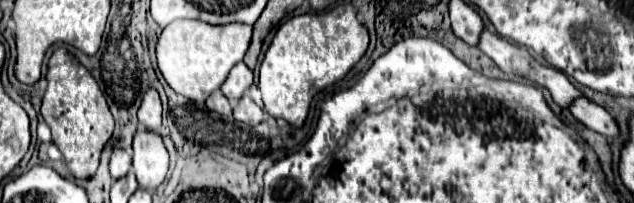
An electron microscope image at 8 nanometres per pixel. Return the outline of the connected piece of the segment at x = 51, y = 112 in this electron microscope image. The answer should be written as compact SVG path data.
M56 48L50 56L48 64L48 88L42 98L42 118L52 130L52 140L62 152L68 170L76 178L90 178L94 176L102 148L112 136L114 130L114 118L108 110L106 98L102 90L98 88L98 82L92 78L92 74L72 56L66 48Z

